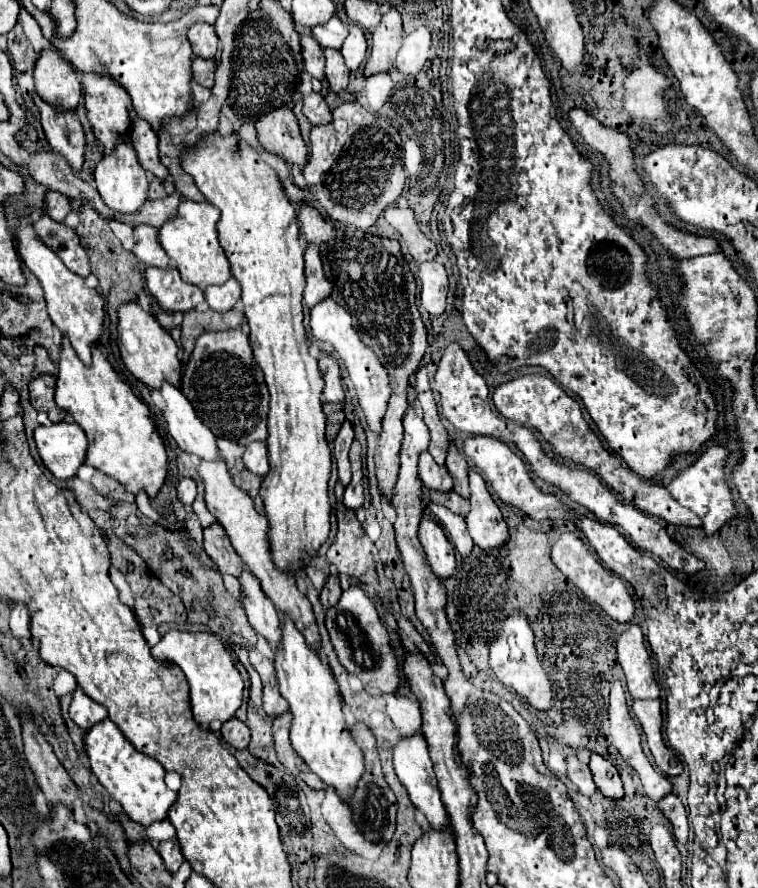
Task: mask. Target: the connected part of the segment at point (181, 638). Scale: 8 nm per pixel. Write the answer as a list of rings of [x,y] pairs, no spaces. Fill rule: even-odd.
[[[169,630],[163,634],[157,646],[151,648],[151,654],[159,660],[171,660],[175,662],[189,684],[191,692],[191,710],[193,718],[203,726],[209,728],[213,720],[227,722],[235,716],[237,708],[243,702],[243,678],[237,672],[231,654],[223,646],[223,642],[211,634],[211,632],[181,632],[181,630]]]

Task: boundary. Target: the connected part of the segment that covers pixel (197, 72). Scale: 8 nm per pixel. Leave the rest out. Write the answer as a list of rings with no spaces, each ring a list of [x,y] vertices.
[[[193,58],[193,80],[205,88],[211,88],[215,82],[215,60]]]

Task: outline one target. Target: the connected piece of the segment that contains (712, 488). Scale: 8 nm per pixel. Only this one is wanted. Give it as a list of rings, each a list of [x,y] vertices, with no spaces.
[[[709,446],[705,448],[693,464],[689,464],[685,470],[681,470],[675,478],[665,482],[667,492],[685,508],[693,510],[701,520],[703,520],[703,530],[705,534],[715,534],[729,518],[735,516],[735,506],[731,498],[731,490],[725,480],[725,458],[727,450],[721,446]]]

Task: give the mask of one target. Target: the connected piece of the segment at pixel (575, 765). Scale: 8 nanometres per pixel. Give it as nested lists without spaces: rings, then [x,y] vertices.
[[[575,754],[567,756],[567,776],[569,776],[569,780],[579,788],[579,792],[585,794],[585,796],[591,796],[591,794],[595,792],[595,788],[597,788],[597,786],[593,784],[589,766],[587,766],[587,764],[581,764]]]

